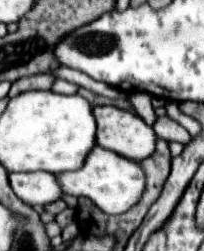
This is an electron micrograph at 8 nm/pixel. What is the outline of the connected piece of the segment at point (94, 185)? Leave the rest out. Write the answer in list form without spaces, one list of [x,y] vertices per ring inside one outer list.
[[[94,147],[94,151],[90,151],[82,169],[58,173],[56,179],[58,183],[62,183],[62,195],[88,197],[108,215],[120,215],[128,211],[134,203],[138,203],[144,191],[144,171],[140,163],[124,159],[102,147]]]

